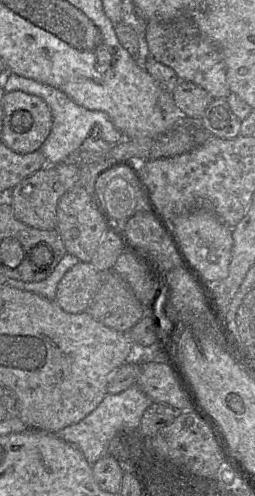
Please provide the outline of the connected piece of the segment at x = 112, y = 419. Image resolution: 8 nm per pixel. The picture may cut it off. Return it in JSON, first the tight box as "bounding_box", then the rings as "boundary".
{"bounding_box":[55,385,153,466],"boundary":[[[137,385],[119,394],[107,393],[101,403],[84,419],[55,434],[79,449],[91,466],[105,456],[115,456],[119,459],[119,456],[139,443],[142,416],[153,403]]]}

